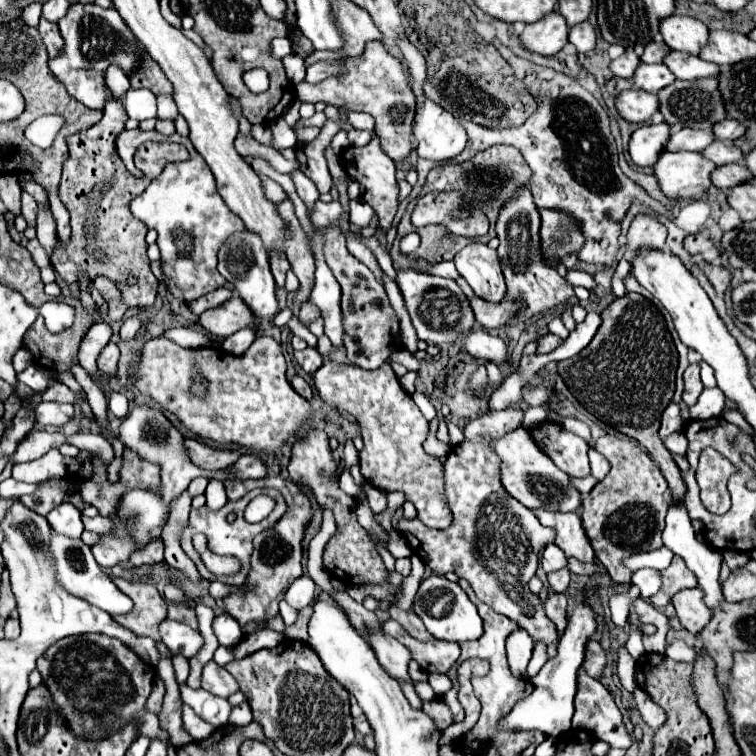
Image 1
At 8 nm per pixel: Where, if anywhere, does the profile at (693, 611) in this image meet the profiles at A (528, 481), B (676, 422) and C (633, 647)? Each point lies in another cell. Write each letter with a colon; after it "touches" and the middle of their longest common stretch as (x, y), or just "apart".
A: apart
B: apart
C: apart

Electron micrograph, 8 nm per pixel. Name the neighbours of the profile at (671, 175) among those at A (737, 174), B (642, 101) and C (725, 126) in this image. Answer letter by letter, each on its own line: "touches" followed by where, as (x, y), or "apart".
A: touches (709, 175)
B: apart
C: apart

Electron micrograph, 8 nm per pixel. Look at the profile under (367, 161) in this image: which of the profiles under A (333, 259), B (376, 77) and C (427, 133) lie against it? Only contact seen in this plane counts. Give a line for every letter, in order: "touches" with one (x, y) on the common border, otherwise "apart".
A: apart
B: touches (384, 151)
C: apart

